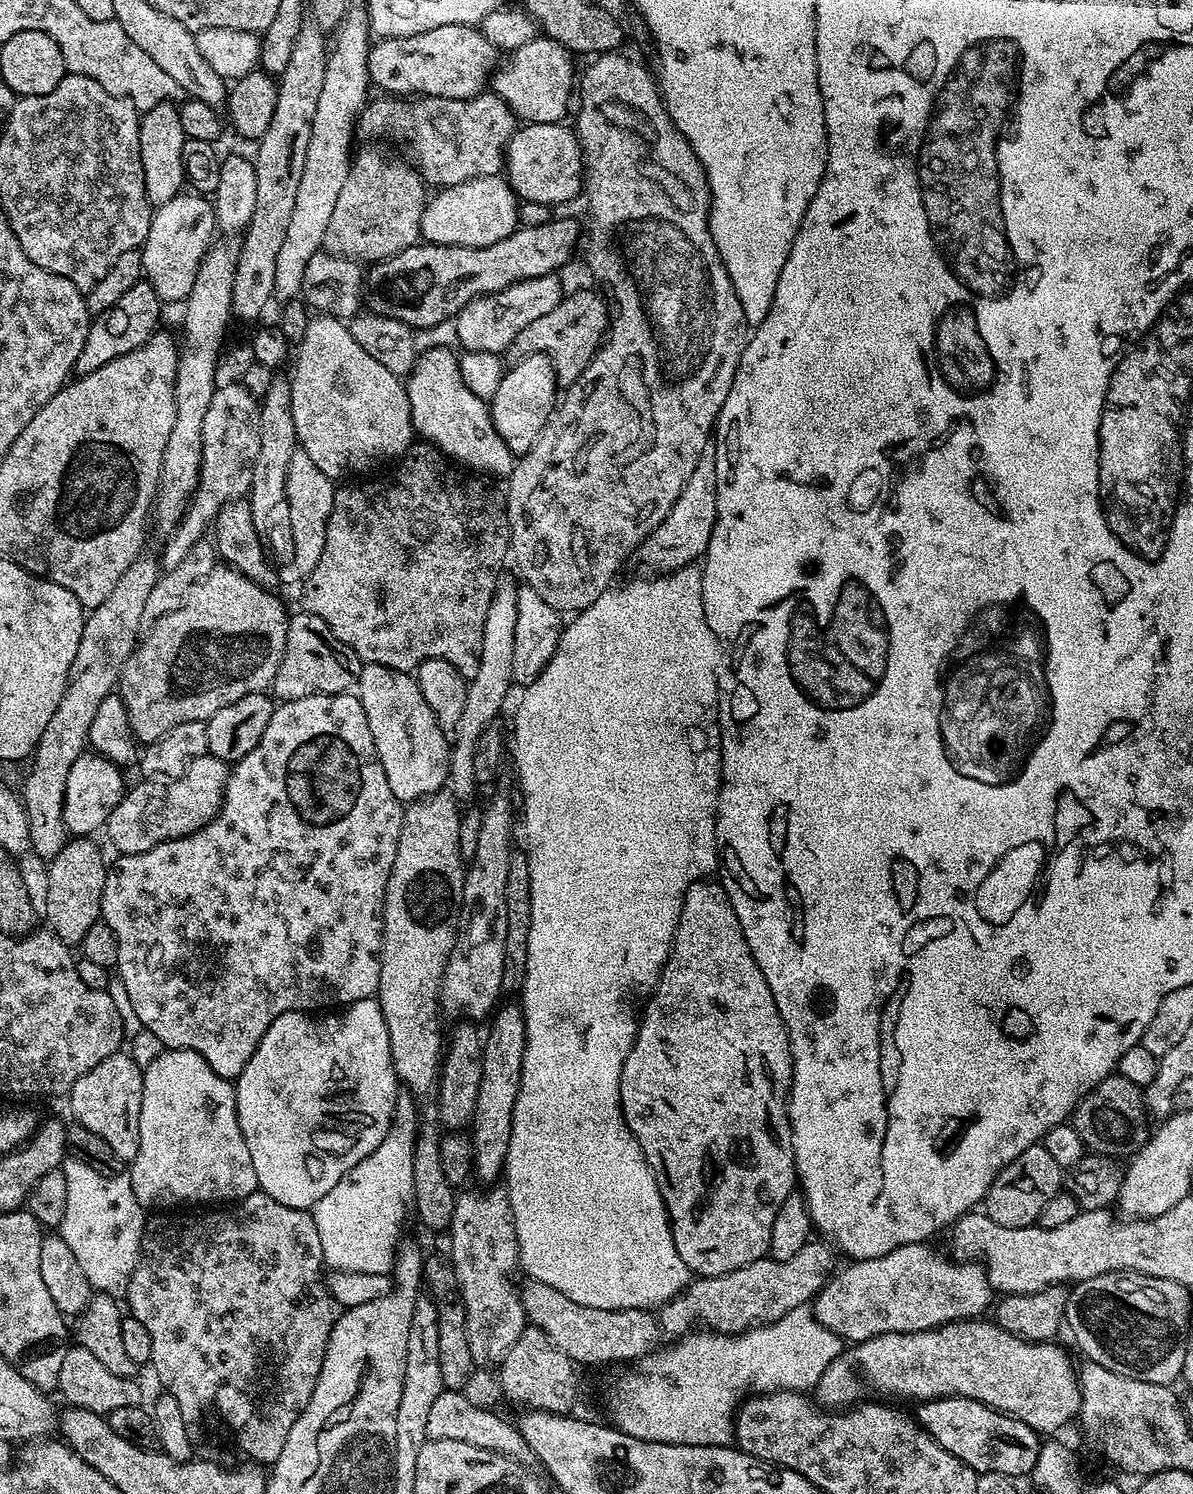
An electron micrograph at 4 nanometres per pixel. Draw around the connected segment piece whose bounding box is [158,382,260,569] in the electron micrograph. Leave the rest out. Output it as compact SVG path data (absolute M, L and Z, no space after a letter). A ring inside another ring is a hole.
M240 382L235 384L221 383L217 387L214 398L210 398L210 410L206 410L206 422L202 424L202 466L200 467L200 484L192 496L186 514L167 537L164 553L159 553L158 559L165 569L178 566L182 558L190 552L194 542L205 539L206 533L213 527L213 521L224 504L247 497L252 490L252 475L254 474L254 458L258 458L258 442L260 441L260 406L258 400L244 388Z

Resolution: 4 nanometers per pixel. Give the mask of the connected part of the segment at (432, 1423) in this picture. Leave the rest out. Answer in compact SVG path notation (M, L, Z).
M446 1390L438 1394L434 1407L426 1421L426 1434L429 1440L449 1440L450 1442L470 1442L474 1446L482 1446L491 1452L510 1456L521 1462L529 1459L528 1443L522 1438L519 1427L503 1420L496 1412L475 1404L470 1397L464 1396L460 1390Z

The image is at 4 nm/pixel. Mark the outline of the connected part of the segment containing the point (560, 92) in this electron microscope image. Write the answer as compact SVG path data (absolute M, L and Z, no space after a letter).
M540 34L526 42L497 67L491 81L491 91L516 116L517 121L529 124L559 124L568 112L568 103L573 103L574 89L578 84L578 68L572 65L573 53L558 42Z

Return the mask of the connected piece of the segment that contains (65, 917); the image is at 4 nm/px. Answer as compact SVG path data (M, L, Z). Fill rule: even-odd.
M72 838L62 846L57 856L51 857L48 868L48 889L44 892L44 908L42 904L42 916L48 919L47 927L64 944L78 946L82 938L86 938L86 930L94 926L100 919L100 907L102 906L102 890L106 886L109 865L104 864L104 852L95 844L92 838Z

